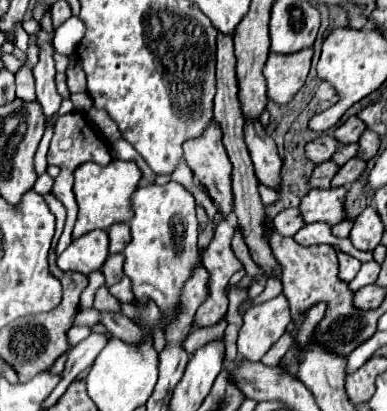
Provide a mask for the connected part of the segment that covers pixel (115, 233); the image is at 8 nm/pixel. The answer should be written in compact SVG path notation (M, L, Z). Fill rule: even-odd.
M129 222L113 224L107 232L109 232L109 252L123 252L125 246L129 244L129 240L131 240Z

